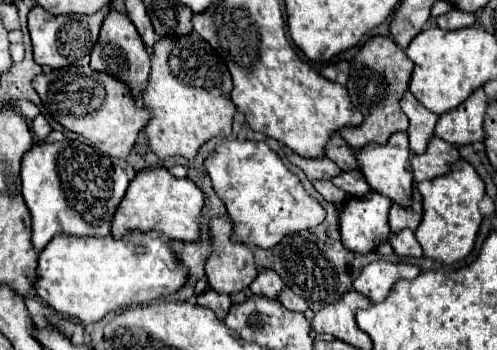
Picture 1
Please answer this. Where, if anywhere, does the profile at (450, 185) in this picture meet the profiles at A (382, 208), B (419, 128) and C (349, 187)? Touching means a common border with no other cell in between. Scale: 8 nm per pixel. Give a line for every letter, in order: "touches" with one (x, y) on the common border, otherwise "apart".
A: apart
B: apart
C: apart

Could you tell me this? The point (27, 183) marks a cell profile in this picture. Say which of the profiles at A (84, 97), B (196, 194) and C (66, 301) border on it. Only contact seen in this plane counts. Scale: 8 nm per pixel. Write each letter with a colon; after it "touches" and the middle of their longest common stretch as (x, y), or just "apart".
A: touches (104, 153)
B: touches (117, 206)
C: touches (72, 234)

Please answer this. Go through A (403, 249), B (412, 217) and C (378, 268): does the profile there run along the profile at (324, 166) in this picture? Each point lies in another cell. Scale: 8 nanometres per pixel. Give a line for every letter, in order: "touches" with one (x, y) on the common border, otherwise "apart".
A: apart
B: apart
C: apart

